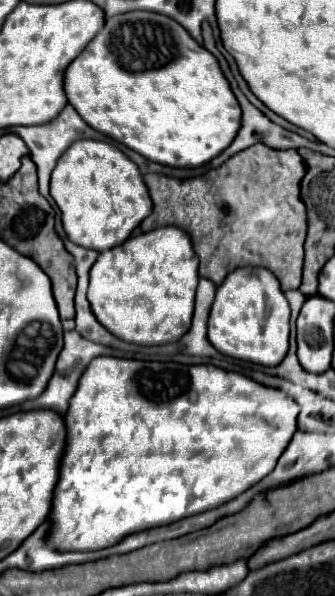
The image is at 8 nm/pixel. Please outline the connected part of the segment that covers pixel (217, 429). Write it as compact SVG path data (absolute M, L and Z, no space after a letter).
M113 356L95 358L89 364L89 370L85 370L85 374L81 376L81 386L77 386L77 394L73 394L69 402L69 410L65 414L67 448L61 460L59 484L55 488L53 508L49 514L49 518L53 518L53 534L49 534L49 542L53 542L57 550L77 550L77 552L101 550L105 546L115 546L129 534L171 524L175 520L221 506L223 502L245 492L249 486L257 484L265 474L273 470L273 466L277 464L277 458L283 454L285 446L291 442L297 430L297 414L299 414L299 406L291 396L287 396L287 392L263 386L239 372L227 372L207 364L185 366L177 362L143 362L143 360L127 360L127 358L113 358Z

